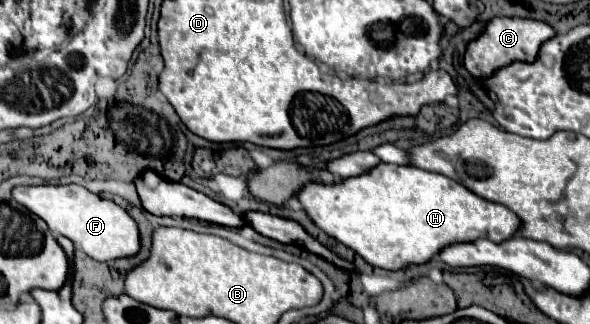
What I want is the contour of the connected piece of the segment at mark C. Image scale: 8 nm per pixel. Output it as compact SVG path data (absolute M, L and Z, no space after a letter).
M496 17L488 23L484 33L468 45L468 51L464 57L464 67L476 79L492 77L492 73L496 73L498 69L502 69L514 61L526 61L526 63L536 61L540 45L546 43L548 39L552 39L554 35L556 35L554 29L550 25L546 25L544 21L520 19L520 17Z

